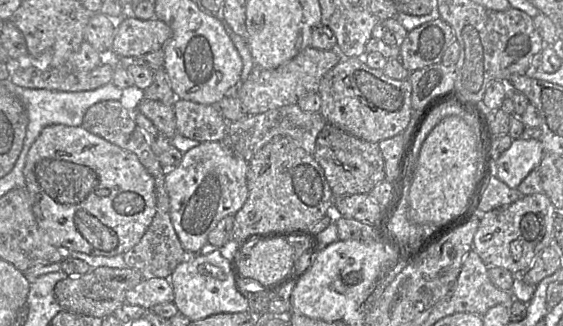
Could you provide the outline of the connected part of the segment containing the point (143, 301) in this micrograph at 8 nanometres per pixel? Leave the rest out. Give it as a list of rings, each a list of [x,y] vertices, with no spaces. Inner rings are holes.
[[[168,278],[145,279],[126,293],[127,304],[151,309],[162,303],[173,302],[174,291]]]

